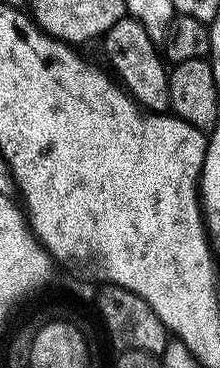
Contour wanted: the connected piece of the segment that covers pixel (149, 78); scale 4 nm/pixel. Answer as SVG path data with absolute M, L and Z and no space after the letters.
M132 16L121 17L101 38L100 46L106 52L110 60L109 68L116 74L121 88L125 89L129 96L133 97L143 110L151 114L164 113L170 108L170 96L168 95L168 83L170 75L167 62L160 52L159 46L144 31L140 22Z

